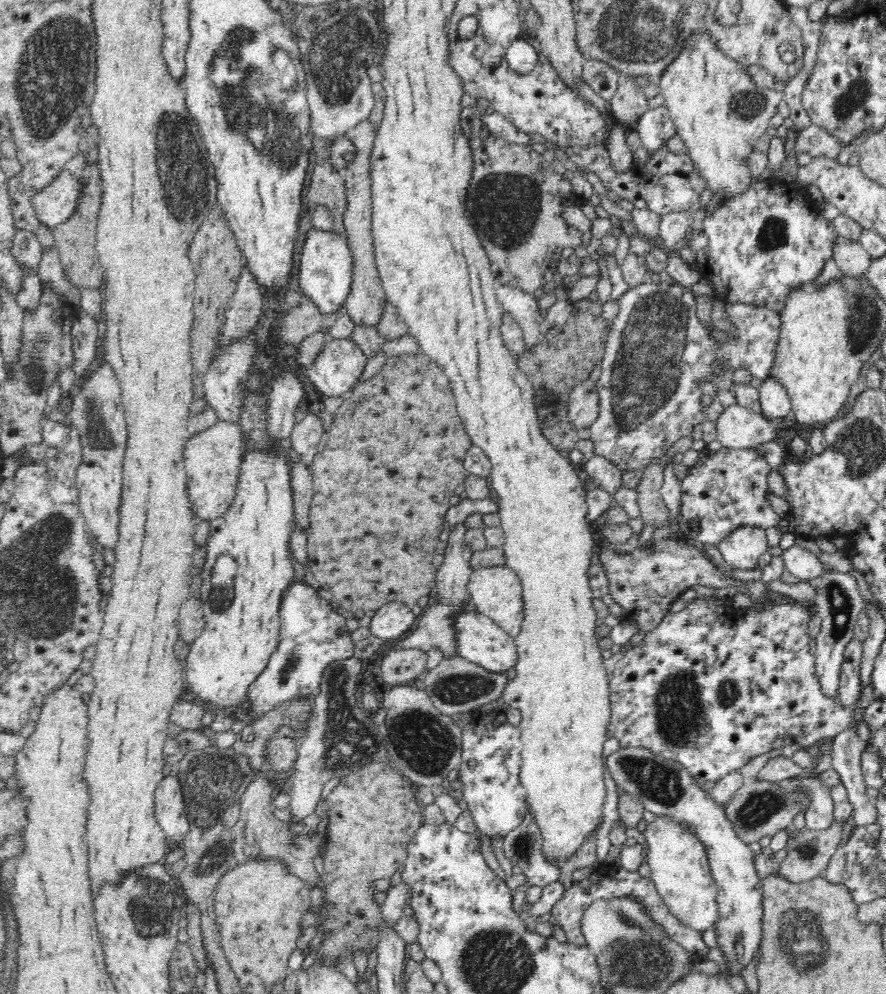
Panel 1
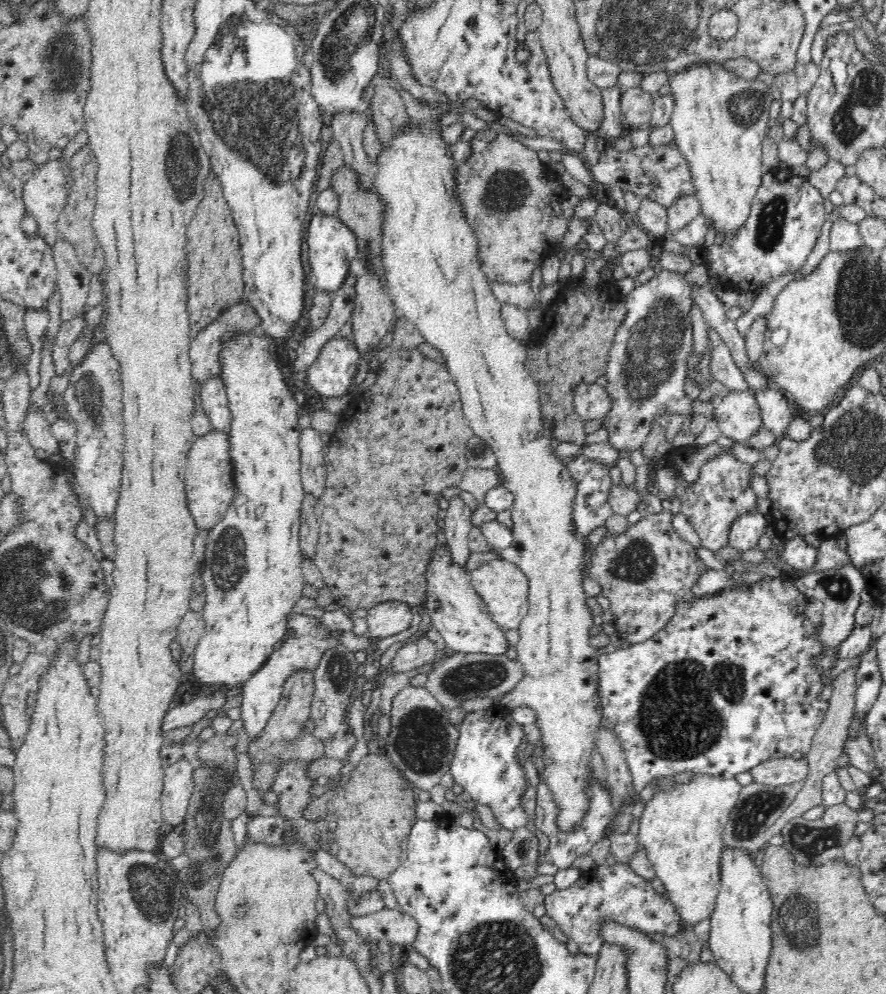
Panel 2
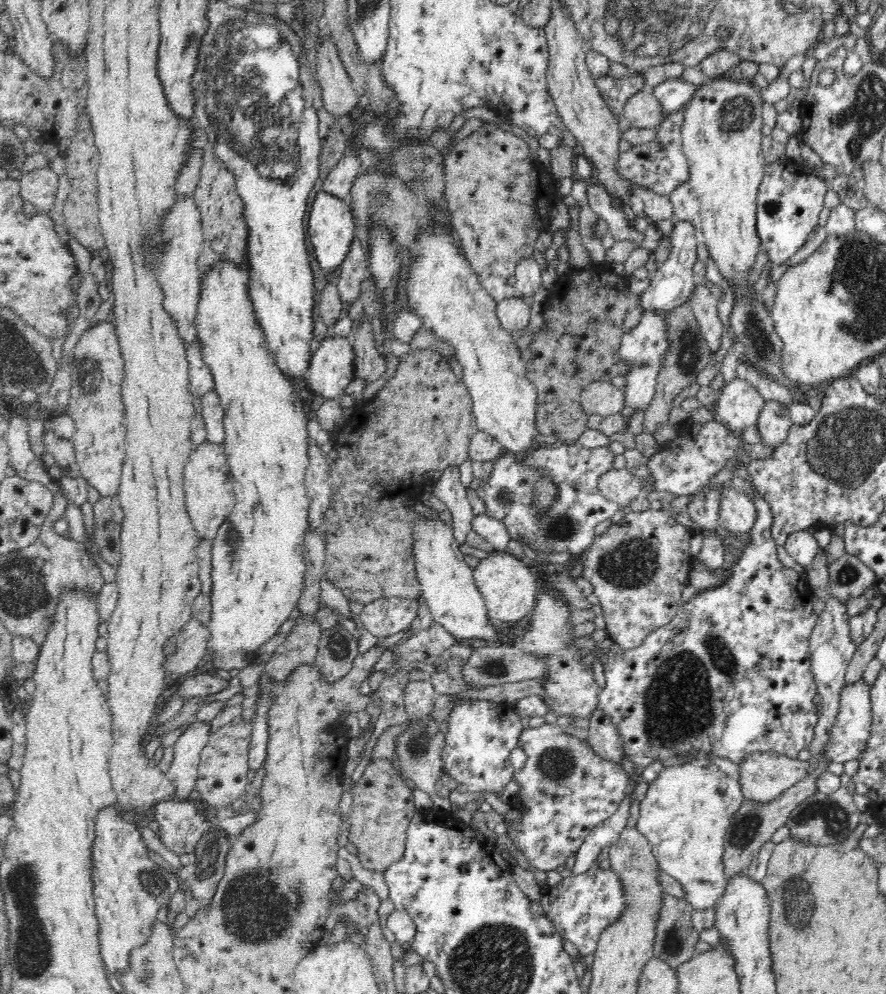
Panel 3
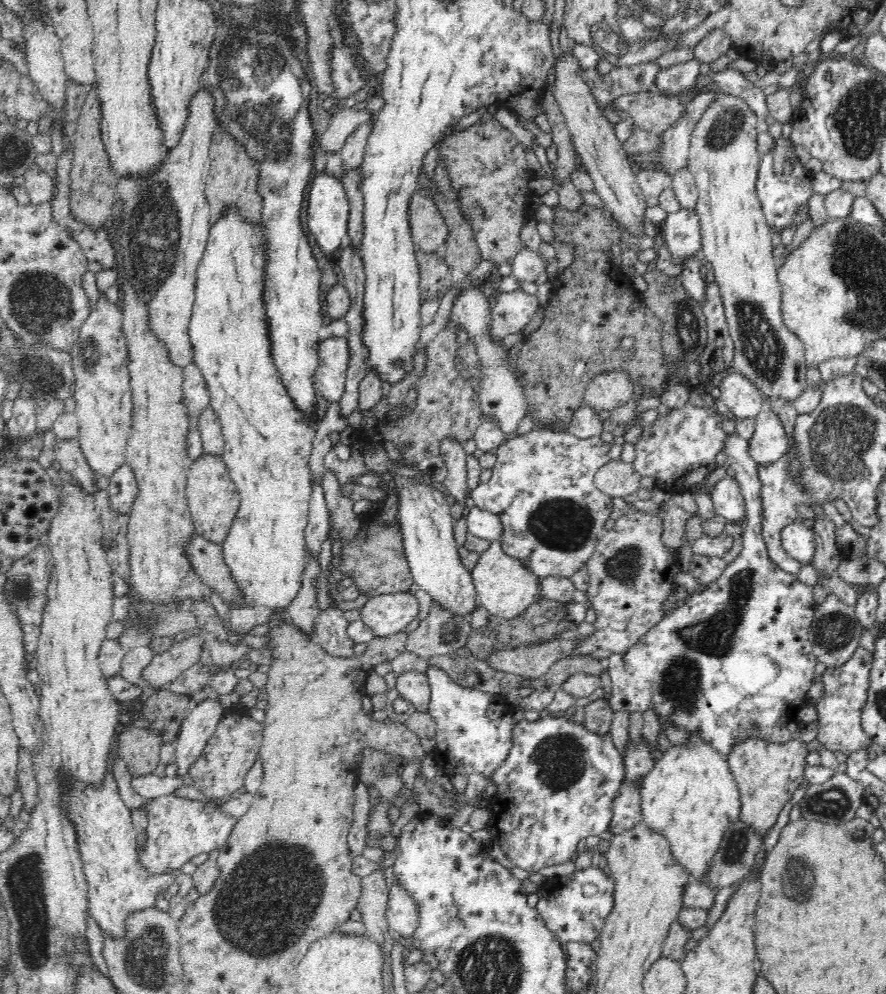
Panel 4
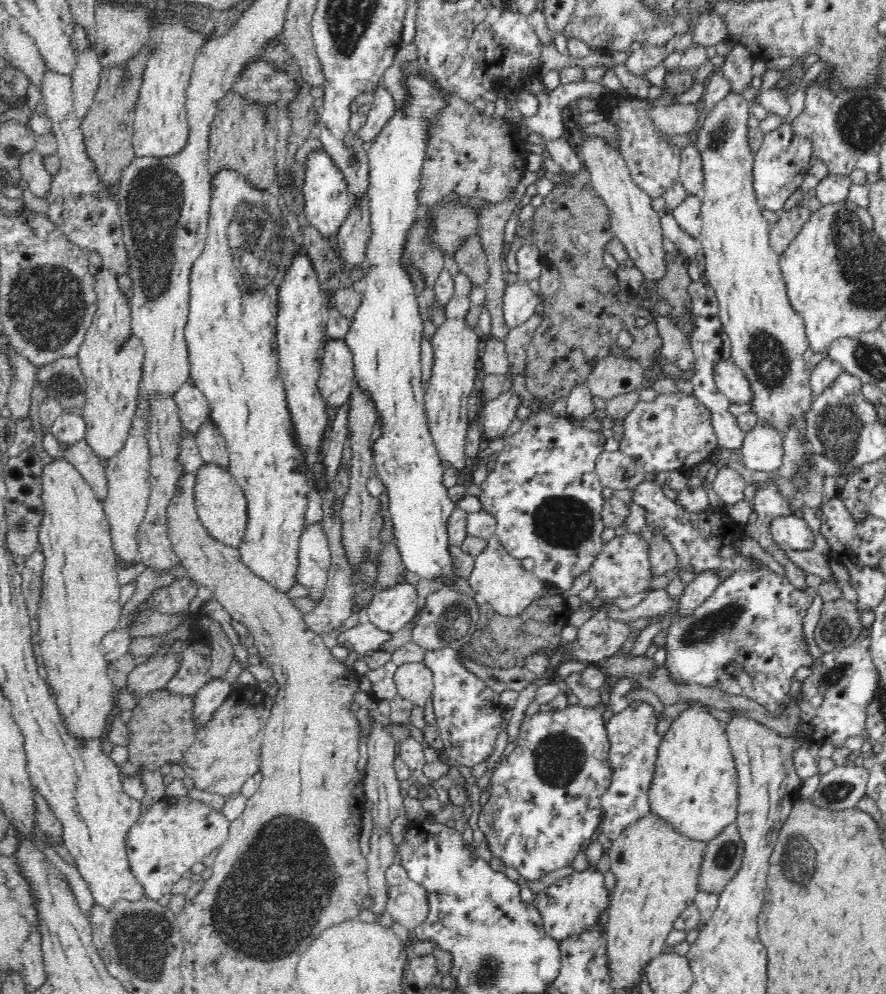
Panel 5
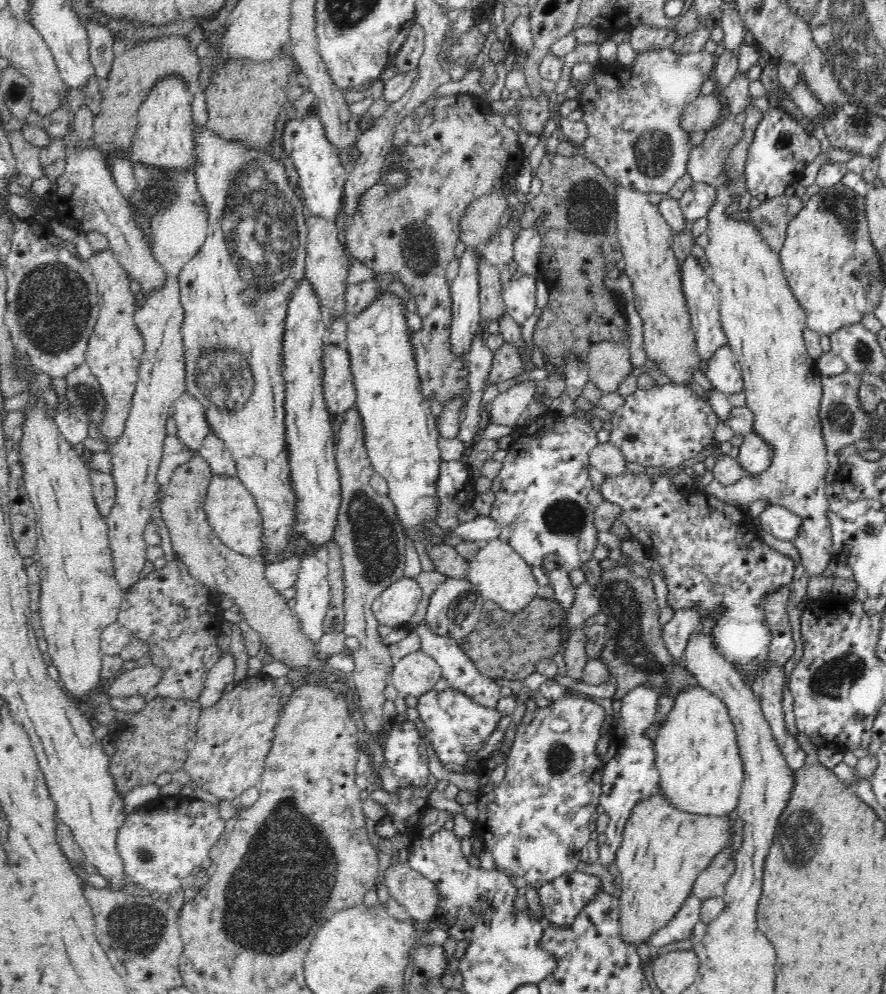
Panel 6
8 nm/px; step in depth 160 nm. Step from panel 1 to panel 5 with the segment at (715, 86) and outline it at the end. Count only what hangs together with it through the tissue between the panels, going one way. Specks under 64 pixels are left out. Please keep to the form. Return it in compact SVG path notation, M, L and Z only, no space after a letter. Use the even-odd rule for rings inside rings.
M728 93L726 98L723 98L706 116L702 116L699 128L693 133L693 139L691 141L694 147L698 149L700 153L700 161L702 161L702 193L700 195L701 204L701 217L702 217L702 228L701 233L698 236L698 242L701 244L701 251L703 251L704 261L706 261L706 278L709 286L714 290L715 296L719 301L719 316L722 322L724 331L727 332L729 339L731 340L731 359L735 365L742 370L746 379L750 382L752 387L752 393L754 398L752 399L751 406L757 414L758 420L762 420L775 426L782 435L786 432L788 424L792 420L797 420L799 430L804 431L804 412L810 408L812 404L812 392L809 388L809 381L811 378L811 372L806 368L804 358L802 354L809 349L809 342L807 334L805 333L805 325L803 324L802 318L793 310L790 299L787 296L787 289L785 281L783 280L781 271L779 270L779 259L780 253L774 251L769 244L769 232L771 224L764 217L762 213L762 206L758 202L755 188L753 187L753 162L754 152L749 147L749 130L755 126L752 115L748 112L749 106L746 103L743 95L736 93Z

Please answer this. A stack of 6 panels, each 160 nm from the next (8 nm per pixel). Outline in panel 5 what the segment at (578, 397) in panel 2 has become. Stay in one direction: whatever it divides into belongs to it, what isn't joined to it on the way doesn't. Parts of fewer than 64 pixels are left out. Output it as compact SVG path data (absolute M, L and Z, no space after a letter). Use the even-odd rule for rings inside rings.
M610 356L594 365L586 382L594 398L609 401L622 394L636 393L646 382L644 368L628 357Z

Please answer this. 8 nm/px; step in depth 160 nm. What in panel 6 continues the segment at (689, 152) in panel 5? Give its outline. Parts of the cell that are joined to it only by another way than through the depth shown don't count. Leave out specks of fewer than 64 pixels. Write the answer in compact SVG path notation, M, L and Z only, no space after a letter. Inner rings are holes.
M724 121L708 130L703 142L690 148L686 162L686 173L694 183L714 185L720 180L724 160L733 146L742 140L743 125Z

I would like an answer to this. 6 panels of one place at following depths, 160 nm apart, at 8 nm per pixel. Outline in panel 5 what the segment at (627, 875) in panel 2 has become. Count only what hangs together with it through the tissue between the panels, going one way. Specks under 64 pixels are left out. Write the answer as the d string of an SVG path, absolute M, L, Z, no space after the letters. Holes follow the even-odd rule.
M594 866L584 872L573 872L551 886L535 893L535 907L541 912L543 927L557 941L582 934L597 924L600 915L609 907L611 893L606 889L604 876Z

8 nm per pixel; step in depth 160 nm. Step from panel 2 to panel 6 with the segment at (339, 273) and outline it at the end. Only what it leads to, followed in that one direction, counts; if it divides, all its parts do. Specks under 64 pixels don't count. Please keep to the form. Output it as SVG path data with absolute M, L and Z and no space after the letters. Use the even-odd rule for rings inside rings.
M309 112L306 118L293 119L283 130L283 147L299 174L299 188L304 195L304 210L335 224L343 210L345 182L348 170L343 166L337 148L327 140L318 114Z

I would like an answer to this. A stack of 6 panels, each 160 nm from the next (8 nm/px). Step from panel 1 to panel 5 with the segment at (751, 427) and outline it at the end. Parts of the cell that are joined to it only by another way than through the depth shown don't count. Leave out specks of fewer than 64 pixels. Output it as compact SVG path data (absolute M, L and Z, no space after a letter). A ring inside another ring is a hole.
M723 360L714 367L714 381L718 391L729 404L751 404L754 398L750 382L733 360Z

